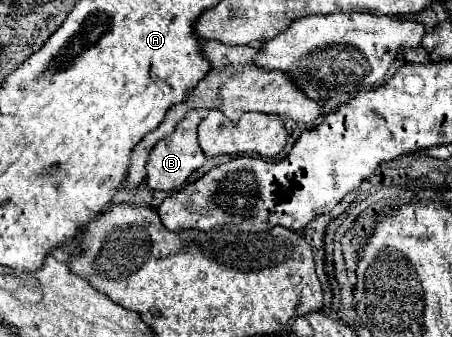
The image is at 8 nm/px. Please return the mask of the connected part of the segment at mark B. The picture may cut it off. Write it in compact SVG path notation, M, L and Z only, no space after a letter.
M188 111L188 115L176 125L174 133L166 139L162 139L156 149L150 151L150 157L148 157L148 175L146 175L146 185L150 189L160 189L160 191L176 191L180 189L186 179L196 171L200 169L204 163L206 163L206 155L202 153L200 145L198 145L198 139L196 139L196 129L198 129L198 123L202 121L200 113L198 111Z

